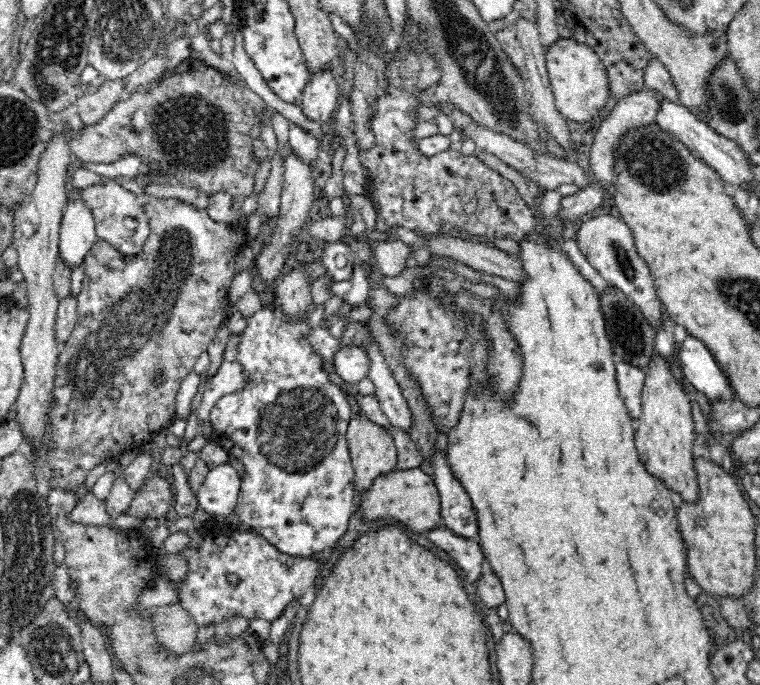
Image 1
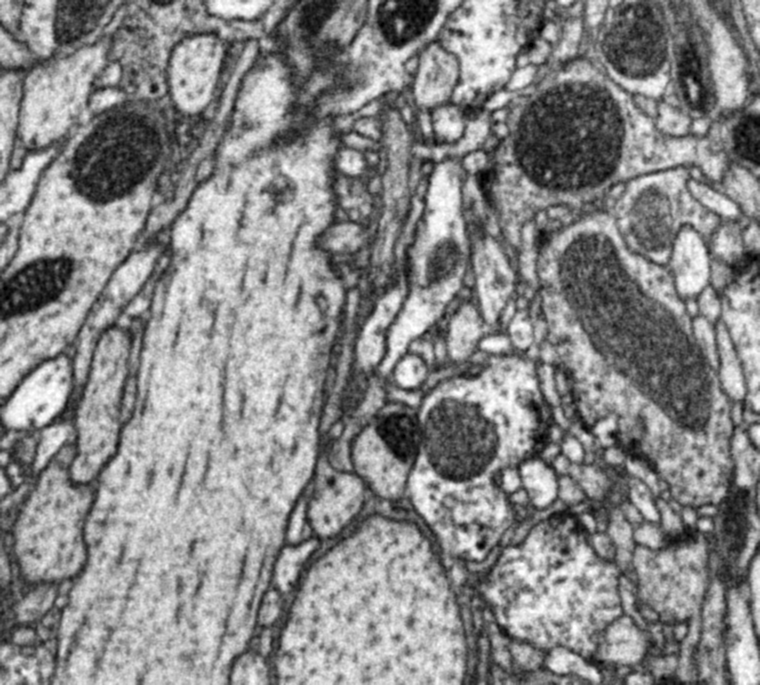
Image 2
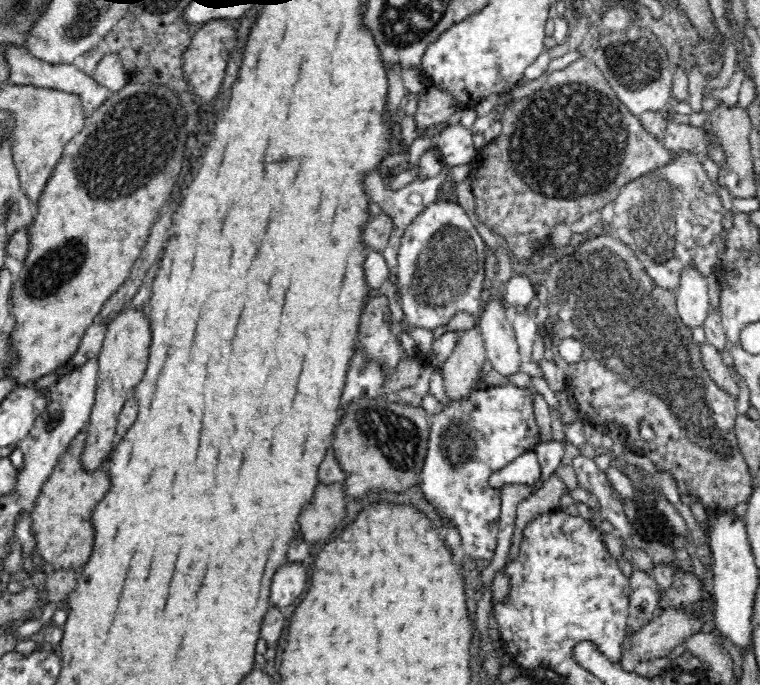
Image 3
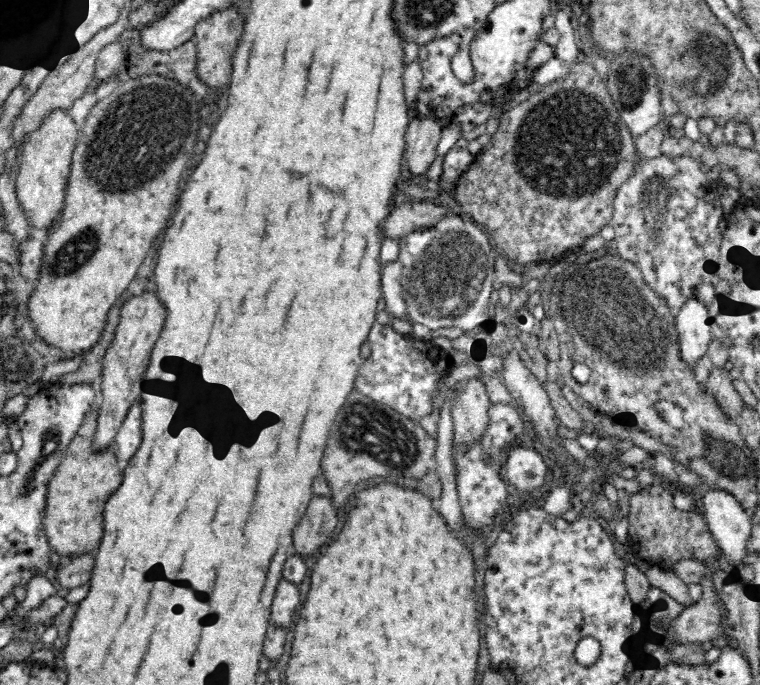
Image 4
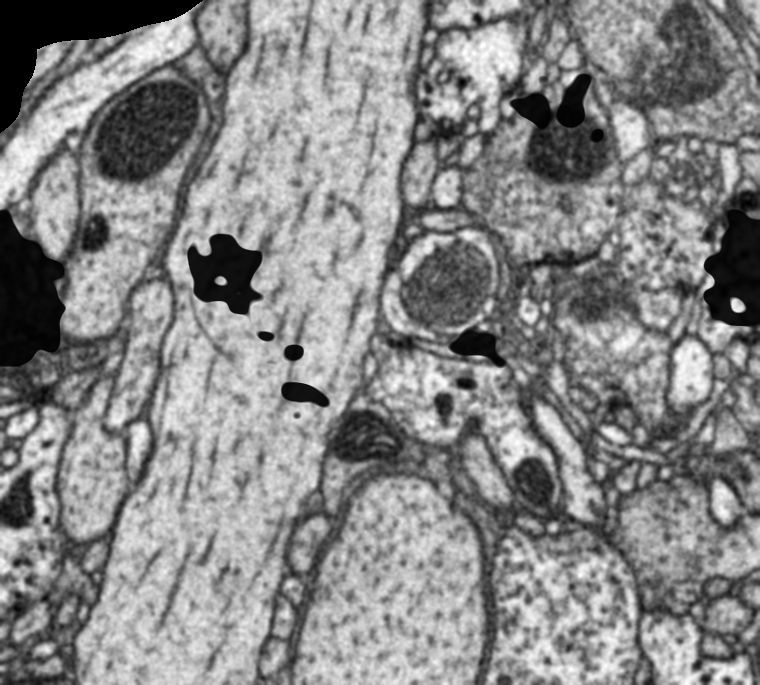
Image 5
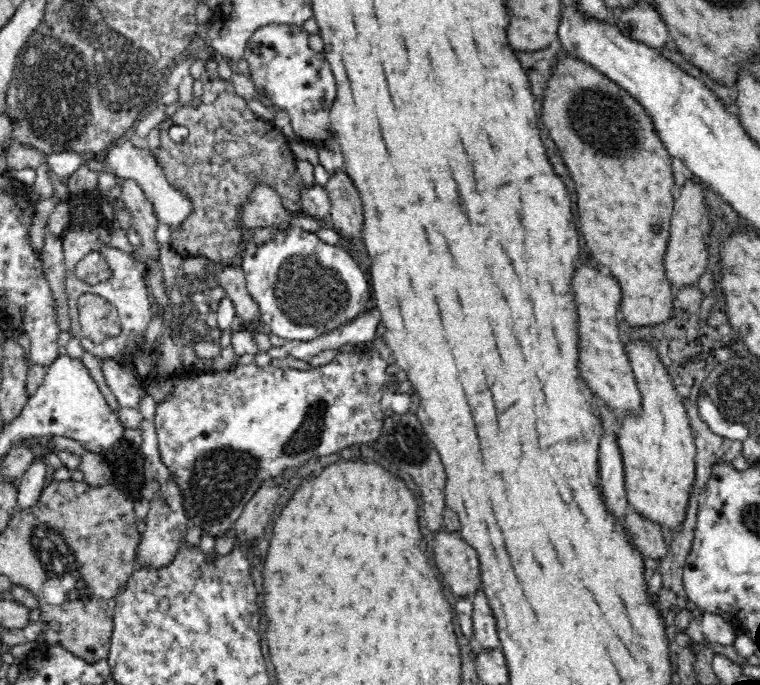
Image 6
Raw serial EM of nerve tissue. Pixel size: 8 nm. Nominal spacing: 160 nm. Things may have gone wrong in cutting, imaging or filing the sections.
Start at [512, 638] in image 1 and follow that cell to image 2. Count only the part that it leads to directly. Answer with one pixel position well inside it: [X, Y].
[249, 683]

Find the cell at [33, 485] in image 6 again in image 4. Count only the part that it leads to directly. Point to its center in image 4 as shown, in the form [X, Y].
[728, 521]

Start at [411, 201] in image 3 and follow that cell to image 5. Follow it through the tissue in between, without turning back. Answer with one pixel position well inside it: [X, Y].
[393, 310]

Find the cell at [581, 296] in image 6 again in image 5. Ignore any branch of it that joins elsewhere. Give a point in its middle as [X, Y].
[151, 305]

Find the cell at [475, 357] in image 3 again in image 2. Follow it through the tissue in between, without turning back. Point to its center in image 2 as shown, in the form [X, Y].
[462, 337]

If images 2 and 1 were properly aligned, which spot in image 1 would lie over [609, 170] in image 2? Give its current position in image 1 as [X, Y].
[150, 170]

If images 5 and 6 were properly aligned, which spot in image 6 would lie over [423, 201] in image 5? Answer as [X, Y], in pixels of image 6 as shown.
[336, 201]

